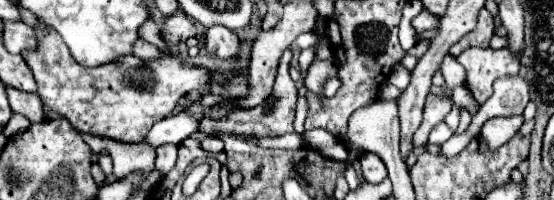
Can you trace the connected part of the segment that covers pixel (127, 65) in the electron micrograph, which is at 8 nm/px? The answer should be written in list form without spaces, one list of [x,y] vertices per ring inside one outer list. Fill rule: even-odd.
[[[40,18],[34,26],[34,34],[38,46],[24,50],[22,58],[34,72],[42,104],[64,116],[76,130],[92,136],[140,142],[152,124],[174,112],[184,94],[206,88],[210,80],[206,68],[188,66],[176,56],[160,56],[156,60],[122,56],[102,66],[84,68],[72,58],[62,36]]]

